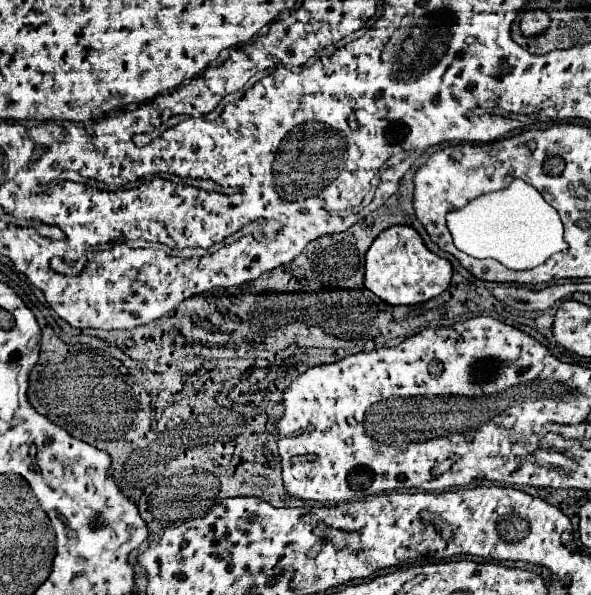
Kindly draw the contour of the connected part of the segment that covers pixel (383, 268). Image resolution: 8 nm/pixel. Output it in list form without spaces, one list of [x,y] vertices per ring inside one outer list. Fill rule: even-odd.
[[[392,226],[384,230],[366,252],[366,288],[388,304],[422,304],[440,296],[452,278],[452,266],[446,258],[426,248],[420,234],[410,226]]]

